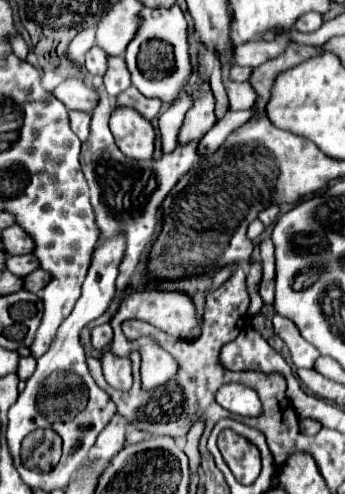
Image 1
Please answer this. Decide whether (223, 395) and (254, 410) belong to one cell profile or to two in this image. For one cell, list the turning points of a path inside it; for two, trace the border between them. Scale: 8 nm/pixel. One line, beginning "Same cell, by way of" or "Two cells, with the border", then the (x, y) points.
Same cell, by way of (237, 394)

